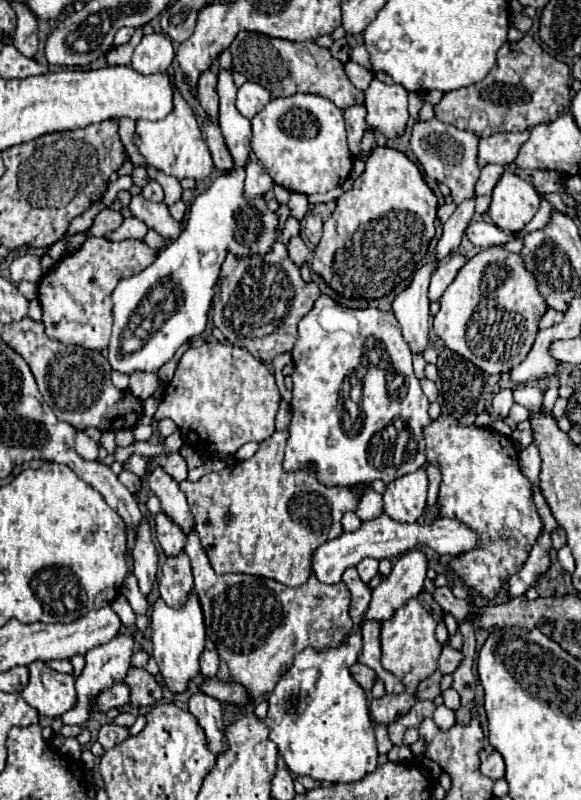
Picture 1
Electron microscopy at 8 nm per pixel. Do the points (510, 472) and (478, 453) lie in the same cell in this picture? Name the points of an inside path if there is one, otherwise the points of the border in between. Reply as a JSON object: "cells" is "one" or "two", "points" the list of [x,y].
{"cells":"one","points":[[493,466]]}

